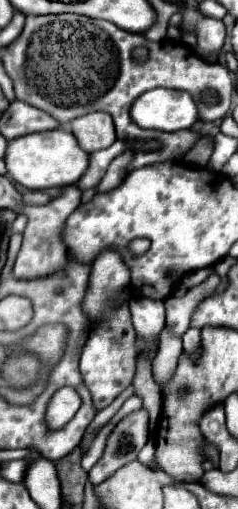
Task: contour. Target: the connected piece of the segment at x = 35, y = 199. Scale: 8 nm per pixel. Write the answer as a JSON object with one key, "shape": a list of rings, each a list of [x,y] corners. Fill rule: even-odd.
{"shape":[[[31,191],[31,193],[23,195],[23,199],[25,199],[25,203],[29,203],[29,205],[45,205],[45,203],[49,203],[53,197],[51,197],[49,193],[45,193],[45,191]]]}

